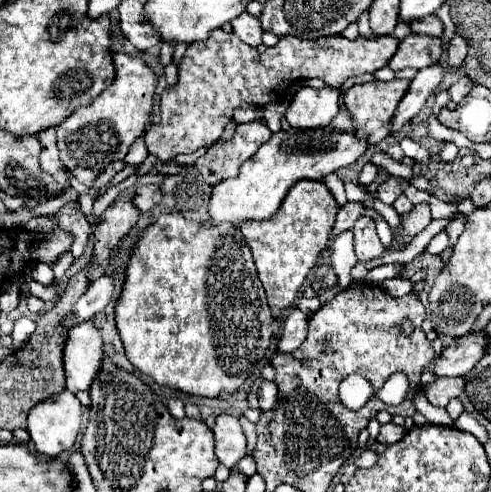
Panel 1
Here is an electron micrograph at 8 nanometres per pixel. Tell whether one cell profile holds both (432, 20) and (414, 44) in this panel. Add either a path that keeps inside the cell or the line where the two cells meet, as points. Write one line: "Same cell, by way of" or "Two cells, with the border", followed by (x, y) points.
Two cells, with the border (412, 33), (427, 35), (435, 38), (441, 38)

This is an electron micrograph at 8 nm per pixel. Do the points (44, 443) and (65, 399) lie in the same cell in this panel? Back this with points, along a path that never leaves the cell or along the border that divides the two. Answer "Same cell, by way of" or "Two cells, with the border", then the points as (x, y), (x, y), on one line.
Same cell, by way of (56, 423)

